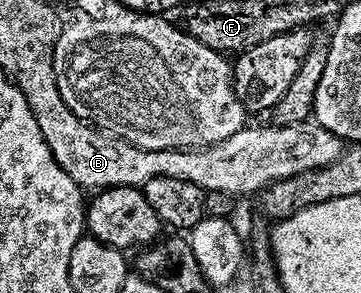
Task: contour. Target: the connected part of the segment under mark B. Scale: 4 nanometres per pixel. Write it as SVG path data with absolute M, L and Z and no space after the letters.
M59 89L57 92L26 92L24 98L36 118L40 122L40 130L56 158L56 162L68 174L68 178L76 181L83 190L101 190L116 186L132 186L133 188L147 184L152 178L184 178L184 182L192 182L204 191L224 190L235 198L242 198L249 192L261 193L268 184L277 180L291 178L301 171L326 167L336 162L344 151L344 142L336 134L324 130L313 119L298 124L279 124L272 128L241 128L232 138L214 144L211 148L165 148L164 150L144 150L127 140L119 140L105 131L91 126L71 105L67 97Z

